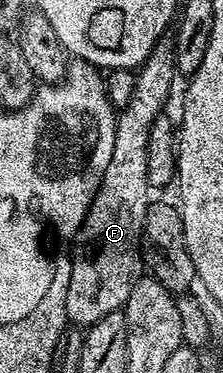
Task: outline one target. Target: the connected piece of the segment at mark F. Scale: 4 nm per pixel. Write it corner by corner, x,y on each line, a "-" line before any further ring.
167,40
158,41
156,47
153,48
151,54
147,59
141,64
141,67
136,71
137,78
135,84
135,91
131,96
130,102
128,102
127,106
123,109
120,109
117,117
116,124
116,134
115,134
115,147
112,150
112,156
110,165
107,166
107,171
103,176
103,180
100,182
100,188
96,191
95,198
92,199
91,206
88,208
88,213
84,218
84,222
81,224
81,230
77,235
77,243
79,242
79,246
76,248
73,258
69,260
69,280
68,280
68,288
67,288
67,298
64,299
65,304
65,317
66,319
76,327
80,328
88,328
90,325
95,322
101,320
109,313
113,313
115,311
120,311
127,300
130,297
131,290
134,289
134,286
137,284
137,281
141,278
141,273
143,270
143,261
140,255
141,248
141,238
142,232
145,229
146,224
146,212
149,209
151,203
151,189
149,186
149,179
147,178
147,142
150,140
150,128
157,121
158,117
162,115
162,112
165,110
164,106
171,94
171,90
173,88
173,80
177,78
176,71
176,57
175,50
172,46
172,43

